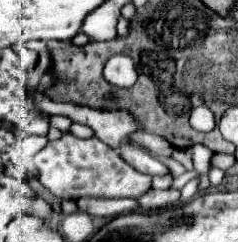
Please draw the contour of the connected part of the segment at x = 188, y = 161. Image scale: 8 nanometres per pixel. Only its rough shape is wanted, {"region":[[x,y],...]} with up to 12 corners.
{"region":[[175,148],[172,157],[194,170],[191,149]]}

